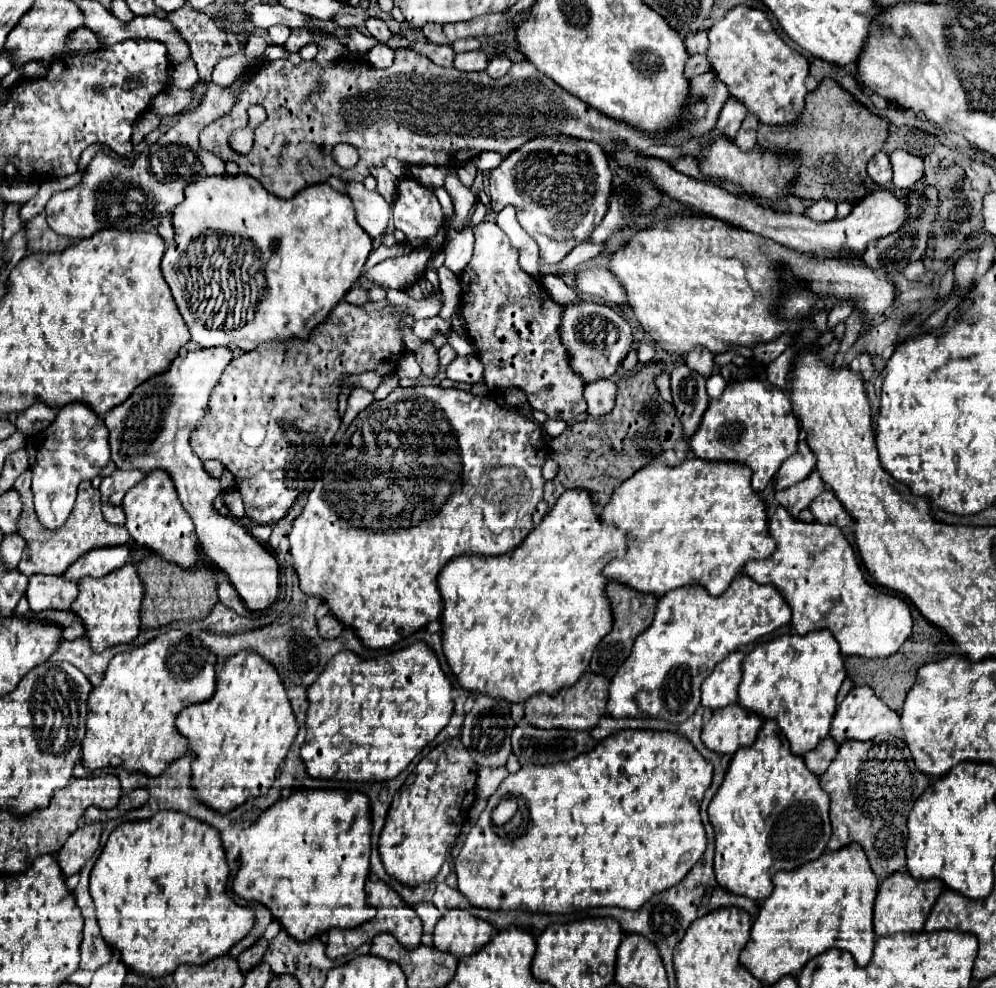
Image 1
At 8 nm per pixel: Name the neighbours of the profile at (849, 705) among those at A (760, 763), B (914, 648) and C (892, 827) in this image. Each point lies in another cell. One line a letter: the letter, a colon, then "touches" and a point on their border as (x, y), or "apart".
A: apart
B: touches (878, 697)
C: touches (871, 739)

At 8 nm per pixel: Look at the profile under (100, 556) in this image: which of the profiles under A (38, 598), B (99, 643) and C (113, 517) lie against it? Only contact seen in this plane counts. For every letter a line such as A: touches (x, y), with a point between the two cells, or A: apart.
A: touches (68, 580)
B: touches (104, 574)
C: apart

